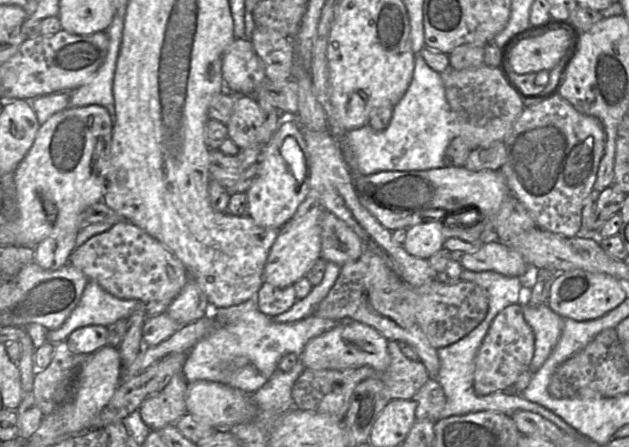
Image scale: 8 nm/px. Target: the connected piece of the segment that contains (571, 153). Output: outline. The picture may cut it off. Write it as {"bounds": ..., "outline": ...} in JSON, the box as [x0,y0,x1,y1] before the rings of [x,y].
{"bounds":[500,94,606,237],"outline":[[[560,94],[523,109],[511,134],[504,141],[507,159],[500,170],[511,194],[529,211],[536,227],[566,237],[578,235],[584,201],[594,190],[600,161],[604,155],[605,140],[606,135],[600,120],[578,112]]]}

